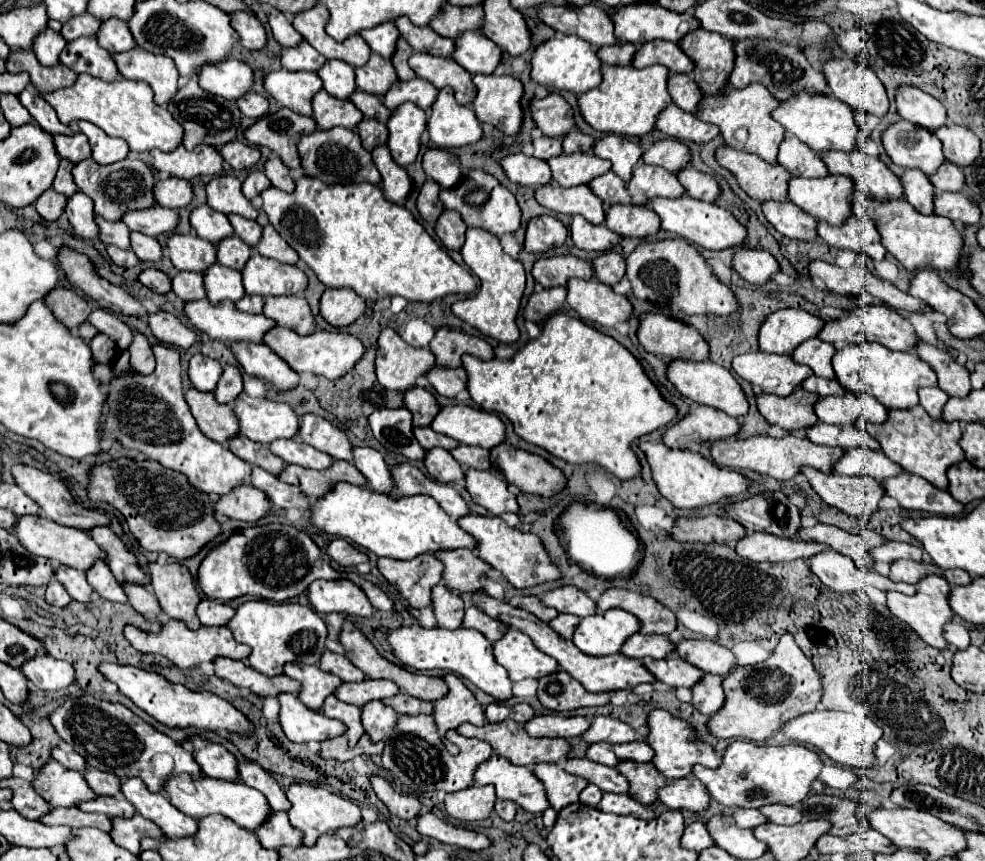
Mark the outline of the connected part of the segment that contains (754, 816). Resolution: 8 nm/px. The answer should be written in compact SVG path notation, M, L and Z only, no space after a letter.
M734 808L732 818L736 826L740 828L752 828L752 826L758 826L760 822L766 822L766 818L758 810L752 810L752 808Z

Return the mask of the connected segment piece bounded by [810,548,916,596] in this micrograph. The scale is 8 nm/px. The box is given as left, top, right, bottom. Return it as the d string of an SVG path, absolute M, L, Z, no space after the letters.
M832 548L812 558L810 566L812 566L812 572L824 582L824 586L828 586L838 594L852 594L862 590L862 586L874 586L878 590L896 590L908 596L916 594L914 584L896 584L874 570L858 568L854 560L850 560L840 552L834 552Z

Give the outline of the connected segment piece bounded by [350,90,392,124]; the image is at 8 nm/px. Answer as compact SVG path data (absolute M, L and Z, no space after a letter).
M358 90L358 94L352 94L350 100L364 114L364 118L374 118L374 120L386 124L390 120L390 116L392 116L392 112L384 106L382 98L374 96L374 94L364 94L362 90Z

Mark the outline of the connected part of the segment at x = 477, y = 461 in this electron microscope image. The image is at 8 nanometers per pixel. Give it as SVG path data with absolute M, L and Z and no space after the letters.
M458 446L456 450L450 450L450 454L466 468L476 468L476 470L492 470L490 462L490 450L478 448L478 446Z

